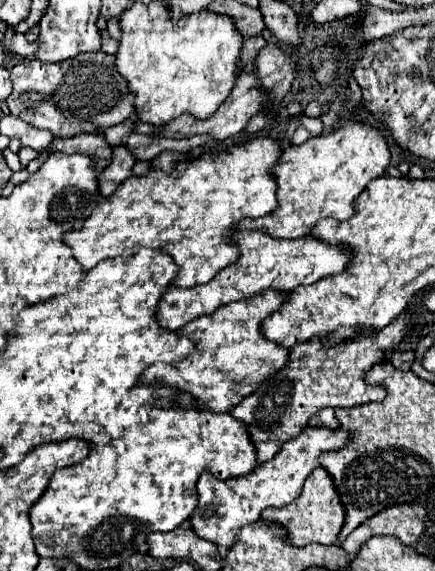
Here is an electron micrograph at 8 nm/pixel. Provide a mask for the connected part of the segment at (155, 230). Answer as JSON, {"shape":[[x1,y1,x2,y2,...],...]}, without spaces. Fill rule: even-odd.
{"shape":[[256,137,248,143,234,145,230,151,202,155,196,161,178,163,174,171,150,171,146,177,126,179,108,199,102,199,82,229,64,235,64,243,80,261,84,273,104,259,126,259,140,247,162,249,178,265,178,275,170,281,172,287,188,289,208,283,220,269,236,261,236,245,228,245,224,237,232,235,232,225,244,217,264,217,276,209,276,181,270,179,268,169,278,161,280,147,270,137]]}

